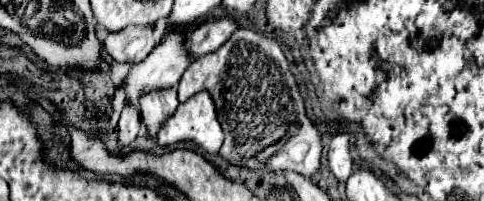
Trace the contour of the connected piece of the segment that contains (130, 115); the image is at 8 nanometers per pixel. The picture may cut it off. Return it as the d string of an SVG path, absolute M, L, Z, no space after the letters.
M125 104L121 118L119 118L119 148L127 148L129 144L135 142L139 134L141 122L139 122L139 112L133 104Z

